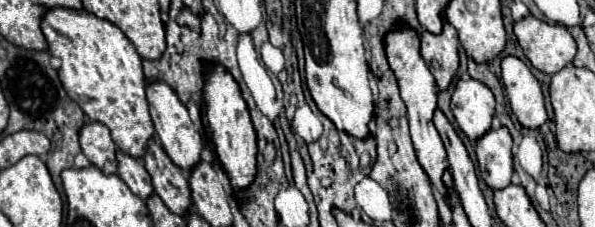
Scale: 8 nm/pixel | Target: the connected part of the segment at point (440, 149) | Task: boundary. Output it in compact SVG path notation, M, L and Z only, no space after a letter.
M404 26L400 30L392 30L386 34L386 54L388 54L388 62L390 68L396 74L398 86L400 86L400 96L406 102L408 108L408 122L410 122L410 134L412 134L412 142L416 148L416 156L424 168L424 172L428 174L430 182L434 188L438 188L438 192L448 198L448 188L442 182L442 174L450 168L448 160L446 160L446 150L444 144L438 136L438 130L432 124L432 116L436 112L436 98L438 98L438 90L436 90L436 82L434 76L430 74L426 62L420 56L420 38L418 34Z

